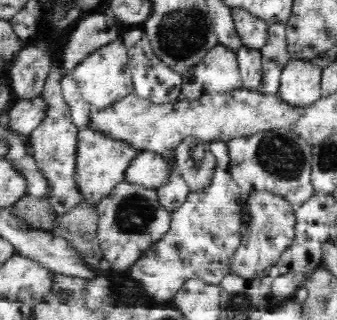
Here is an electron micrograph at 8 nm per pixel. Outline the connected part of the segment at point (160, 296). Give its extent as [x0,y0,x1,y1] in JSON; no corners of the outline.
[126,164,245,304]

